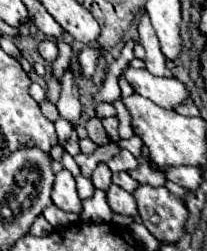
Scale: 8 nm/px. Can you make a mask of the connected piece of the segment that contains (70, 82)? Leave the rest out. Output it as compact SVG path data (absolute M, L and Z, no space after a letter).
M68 69L62 77L62 95L60 95L60 101L56 103L56 109L60 113L60 117L64 117L66 121L70 121L72 127L78 125L78 119L80 119L80 101L78 101L78 91L76 91L76 79L74 79L74 73L72 69Z

